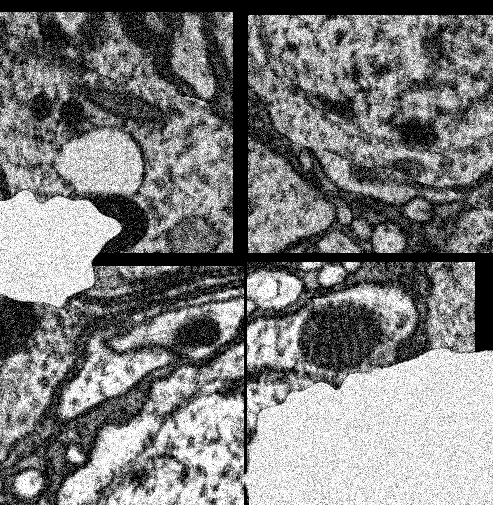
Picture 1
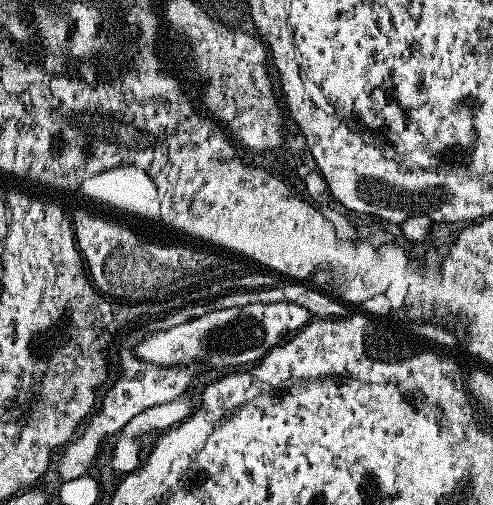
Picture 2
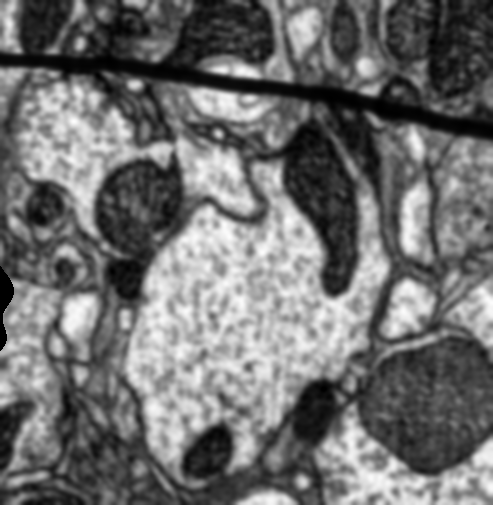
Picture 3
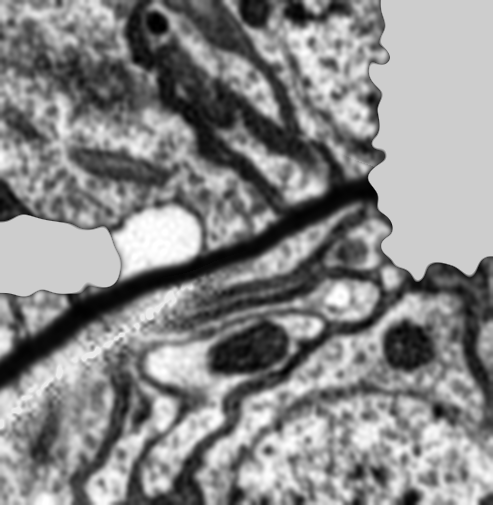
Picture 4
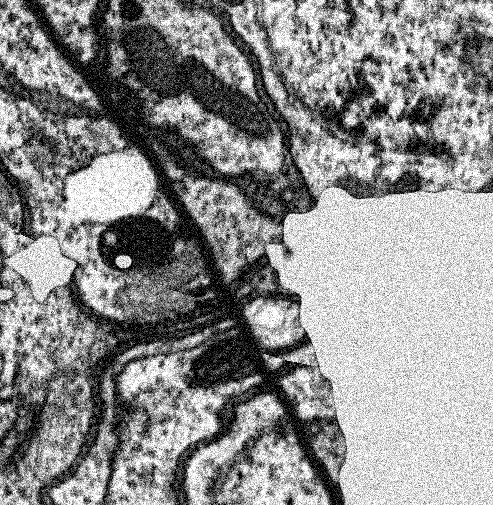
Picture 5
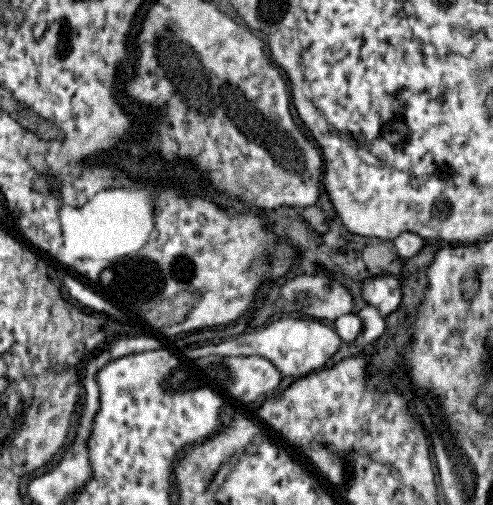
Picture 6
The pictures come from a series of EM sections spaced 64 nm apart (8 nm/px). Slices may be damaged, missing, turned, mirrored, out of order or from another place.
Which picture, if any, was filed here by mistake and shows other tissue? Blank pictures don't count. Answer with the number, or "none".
3

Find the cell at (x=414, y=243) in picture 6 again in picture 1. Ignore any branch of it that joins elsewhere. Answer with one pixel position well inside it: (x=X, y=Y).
(x=419, y=211)

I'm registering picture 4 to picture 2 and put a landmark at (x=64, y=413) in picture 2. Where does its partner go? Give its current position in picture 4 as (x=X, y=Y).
(x=91, y=439)

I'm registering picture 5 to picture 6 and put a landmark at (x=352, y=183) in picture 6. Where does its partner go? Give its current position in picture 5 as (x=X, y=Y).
(x=321, y=155)

